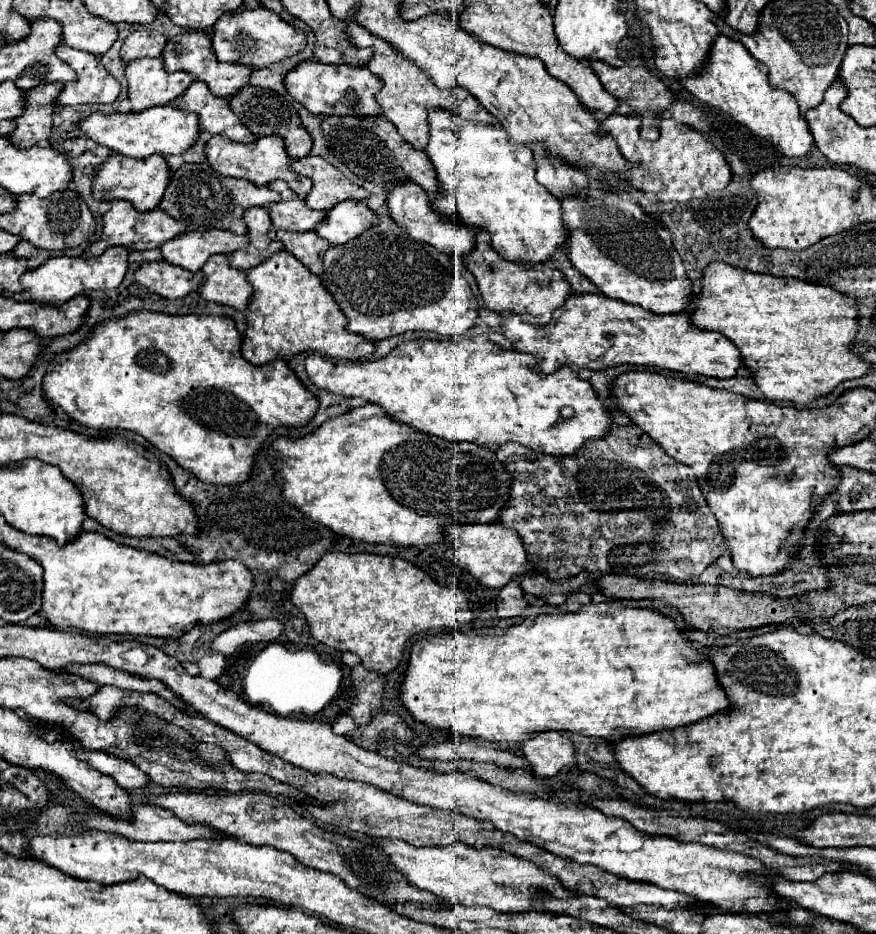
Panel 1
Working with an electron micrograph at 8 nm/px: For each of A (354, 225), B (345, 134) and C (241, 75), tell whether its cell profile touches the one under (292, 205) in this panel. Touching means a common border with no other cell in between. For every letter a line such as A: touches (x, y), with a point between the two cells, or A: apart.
A: touches (321, 221)
B: apart
C: apart

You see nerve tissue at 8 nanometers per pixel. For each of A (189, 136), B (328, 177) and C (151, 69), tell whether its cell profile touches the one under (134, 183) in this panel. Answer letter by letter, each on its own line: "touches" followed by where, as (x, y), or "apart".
A: touches (138, 158)
B: apart
C: apart

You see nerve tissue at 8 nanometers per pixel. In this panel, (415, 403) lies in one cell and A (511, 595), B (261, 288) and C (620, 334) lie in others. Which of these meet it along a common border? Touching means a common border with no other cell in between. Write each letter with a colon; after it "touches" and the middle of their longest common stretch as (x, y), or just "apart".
A: apart
B: touches (336, 359)
C: touches (538, 363)

